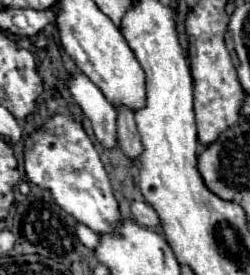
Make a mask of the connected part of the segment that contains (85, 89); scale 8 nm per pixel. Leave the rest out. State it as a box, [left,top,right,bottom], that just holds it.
[67,72,117,148]

